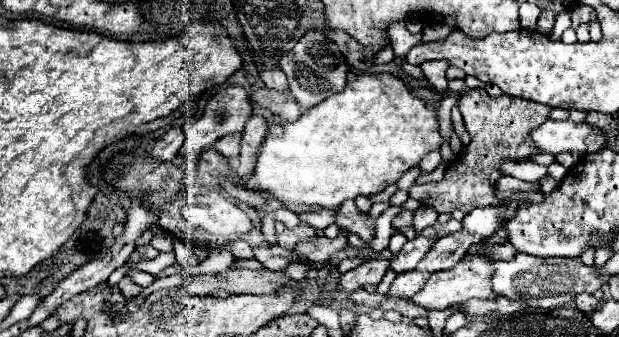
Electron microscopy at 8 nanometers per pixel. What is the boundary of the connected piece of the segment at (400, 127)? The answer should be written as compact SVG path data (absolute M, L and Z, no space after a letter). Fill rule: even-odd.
M386 72L358 74L342 92L310 108L296 122L270 126L254 176L246 186L222 182L222 188L252 204L262 216L286 204L338 208L356 196L382 192L442 142L436 110L414 98L402 79ZM260 192L272 194L272 200L266 202Z

